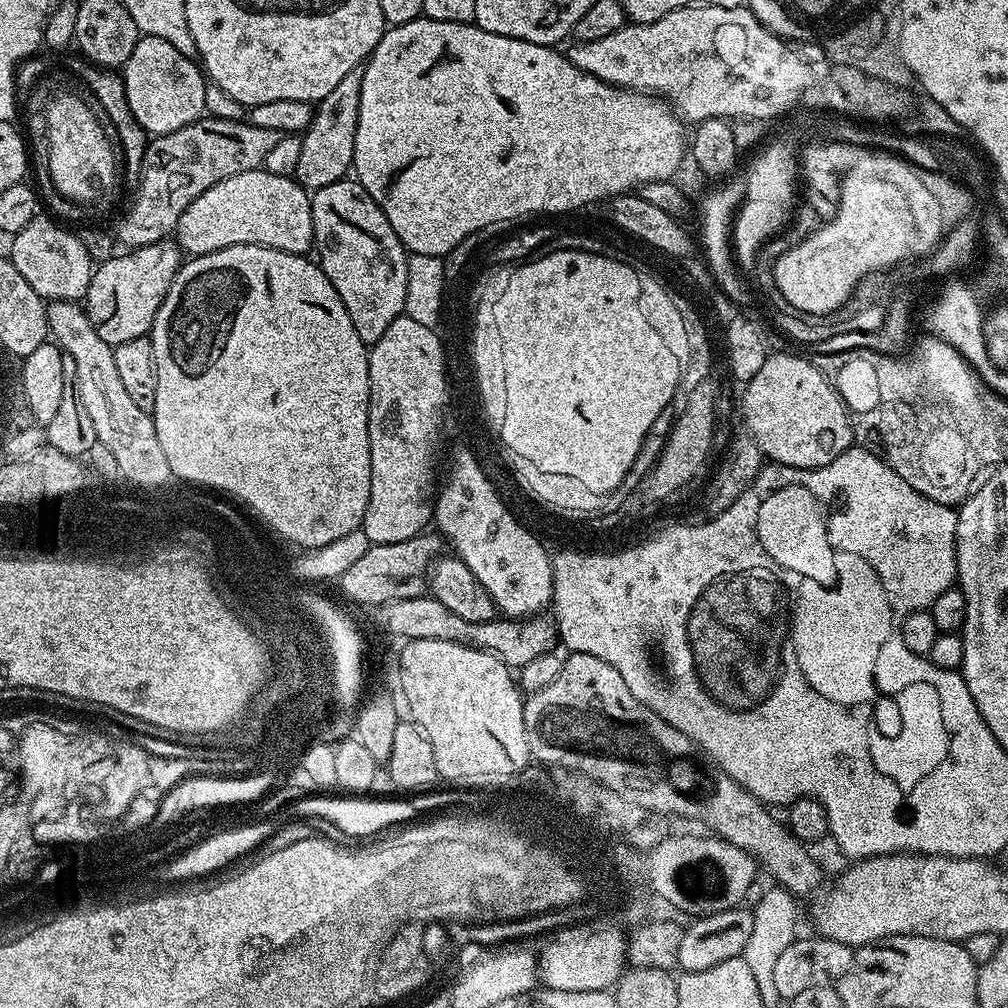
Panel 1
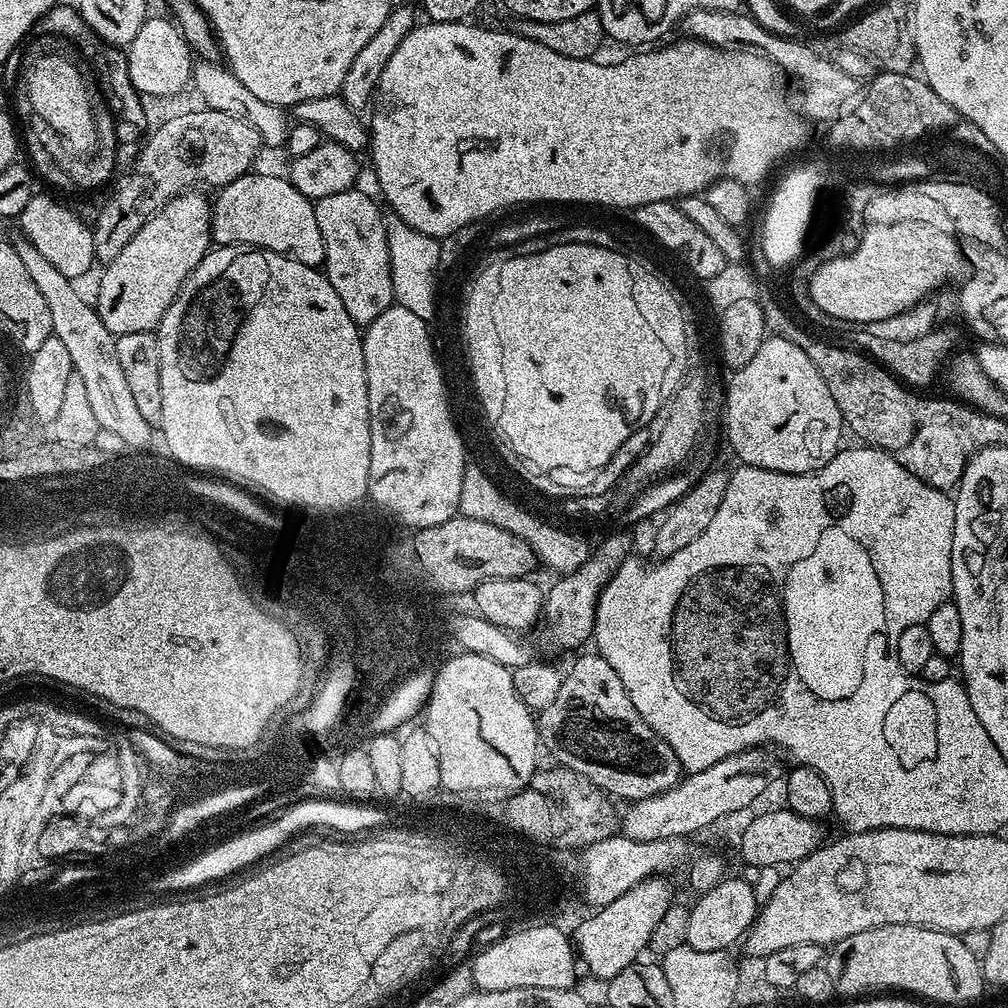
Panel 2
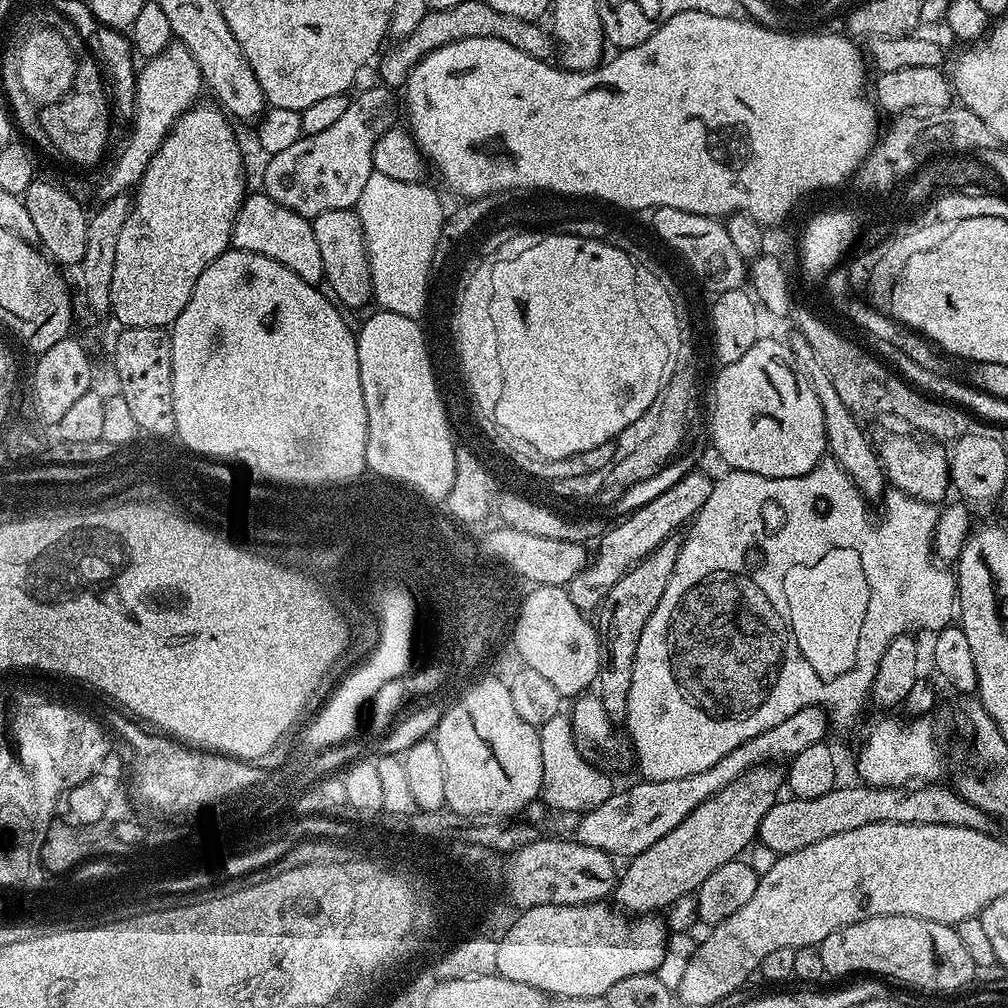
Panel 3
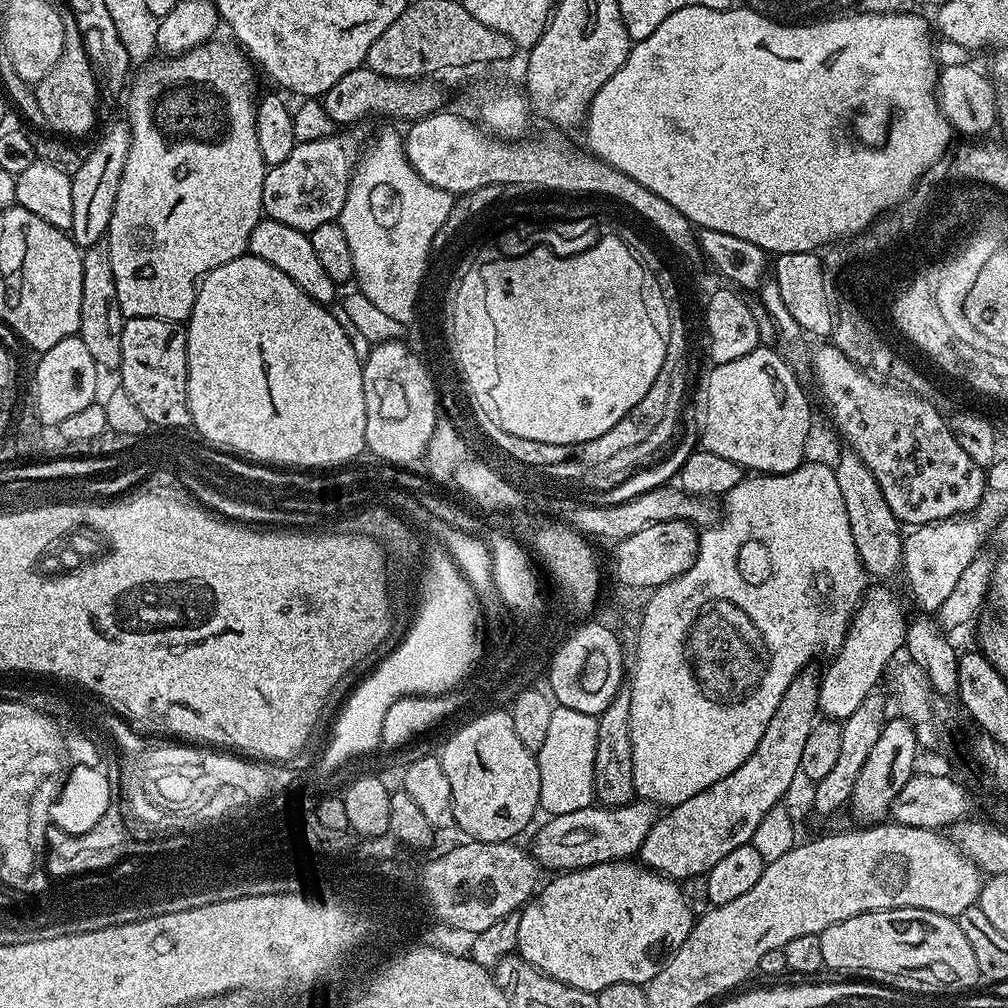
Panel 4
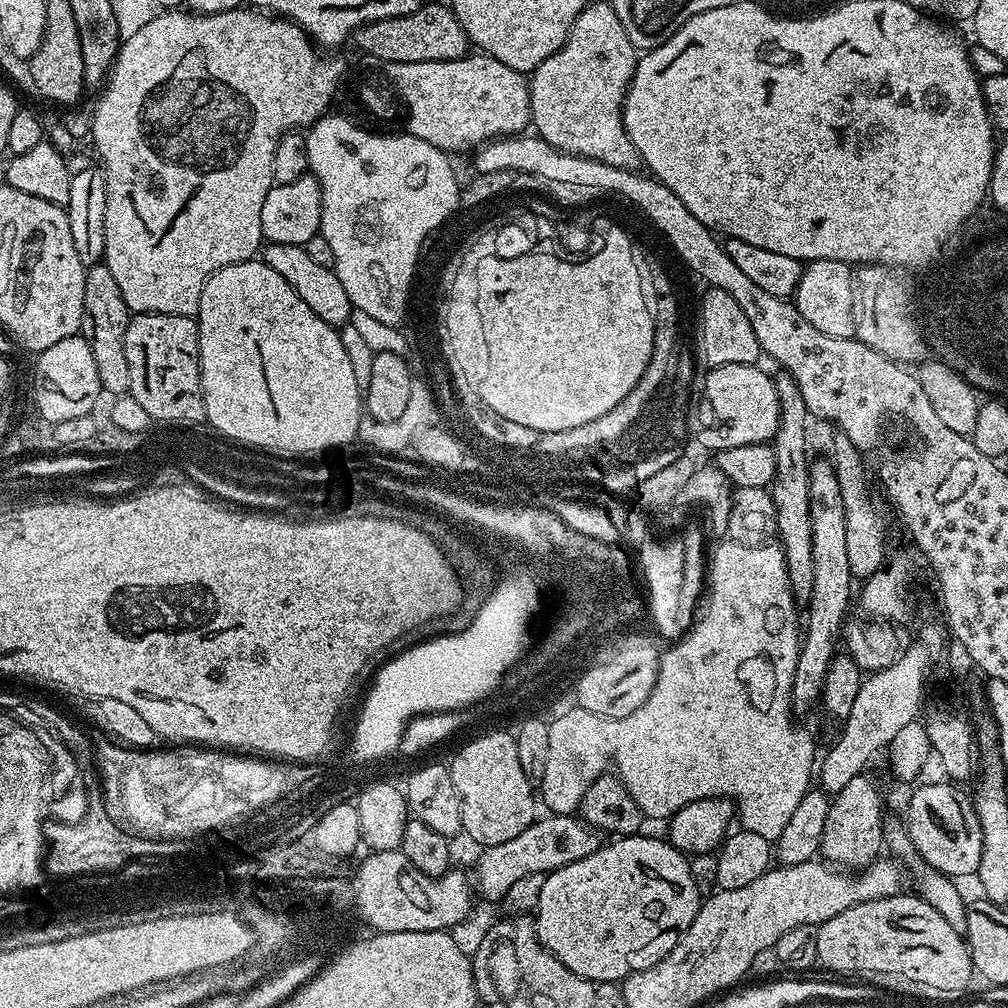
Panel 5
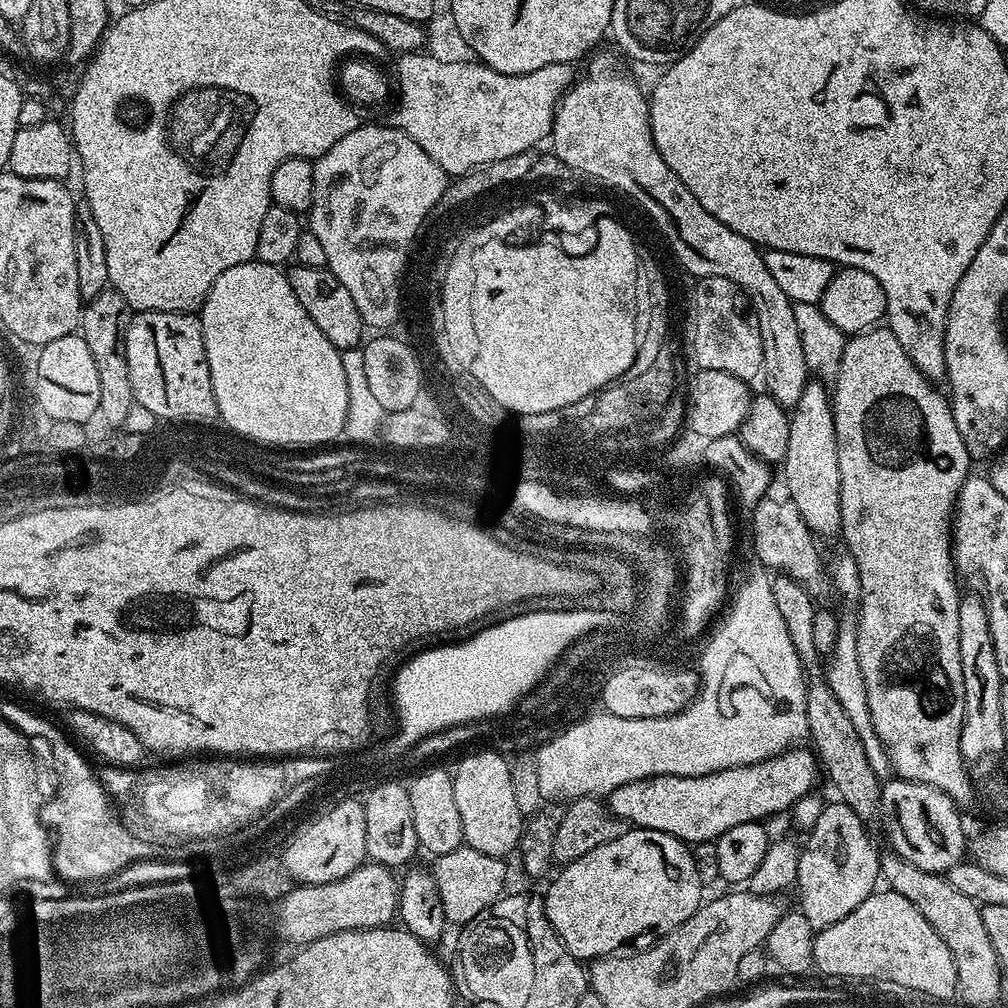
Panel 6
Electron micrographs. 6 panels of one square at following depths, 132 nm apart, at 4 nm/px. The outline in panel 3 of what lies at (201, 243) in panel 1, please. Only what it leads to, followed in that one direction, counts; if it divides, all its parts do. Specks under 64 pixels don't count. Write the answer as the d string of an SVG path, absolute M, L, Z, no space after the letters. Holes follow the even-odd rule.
M256 190L253 196L252 193L245 195L242 206L238 210L238 218L234 222L231 247L238 252L262 254L266 258L286 266L286 270L294 270L294 274L298 274L298 278L302 278L302 282L319 285L324 279L322 253L318 251L318 241L314 239L311 219L294 214L294 210L286 210L286 206L274 202L274 198L267 196L263 190Z

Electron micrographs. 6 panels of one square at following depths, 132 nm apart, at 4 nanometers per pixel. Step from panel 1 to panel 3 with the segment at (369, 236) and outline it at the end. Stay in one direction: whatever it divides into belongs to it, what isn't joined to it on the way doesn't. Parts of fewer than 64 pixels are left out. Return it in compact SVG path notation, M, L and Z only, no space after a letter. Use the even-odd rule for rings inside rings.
M351 208L346 210L326 210L326 214L311 217L314 239L318 241L318 251L322 253L323 281L338 294L340 304L345 309L360 310L367 300L373 299L372 275L366 242L362 234L360 220Z

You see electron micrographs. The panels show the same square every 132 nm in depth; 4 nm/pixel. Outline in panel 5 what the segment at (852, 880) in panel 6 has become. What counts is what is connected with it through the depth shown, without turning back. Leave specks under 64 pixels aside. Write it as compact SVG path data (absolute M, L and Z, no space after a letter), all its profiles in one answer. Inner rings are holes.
M868 774L850 778L850 782L846 782L846 786L842 786L842 790L838 790L831 797L826 814L826 827L822 829L819 855L829 865L839 866L844 870L867 868L881 855L885 819L884 800L880 797L879 786Z

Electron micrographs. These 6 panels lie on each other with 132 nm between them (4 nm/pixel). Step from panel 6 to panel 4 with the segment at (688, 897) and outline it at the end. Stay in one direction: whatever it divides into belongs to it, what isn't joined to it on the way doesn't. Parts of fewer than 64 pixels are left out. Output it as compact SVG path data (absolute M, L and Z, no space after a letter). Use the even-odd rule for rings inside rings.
M631 859L595 864L589 868L575 868L572 872L562 872L551 878L553 880L548 885L545 883L520 912L516 952L523 960L530 962L530 966L534 966L539 972L545 972L547 976L558 982L566 982L566 986L598 993L606 990L606 986L614 986L618 982L647 985L648 981L654 978L654 974L658 974L658 970L662 970L665 960L678 950L678 946L682 946L682 942L686 942L692 929L694 917L690 906L686 906L686 898L680 893L680 884L669 876L654 872L651 868L645 868L643 864L633 862Z

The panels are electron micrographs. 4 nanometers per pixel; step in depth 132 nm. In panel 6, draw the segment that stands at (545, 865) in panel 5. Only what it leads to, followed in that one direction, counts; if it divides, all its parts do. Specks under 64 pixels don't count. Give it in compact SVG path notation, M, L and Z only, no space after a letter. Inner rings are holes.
M461 846L450 854L435 857L433 864L436 865L431 865L430 870L438 882L444 919L449 925L469 924L494 901L505 895L504 883L508 880L508 868L501 857L482 854L473 848Z

